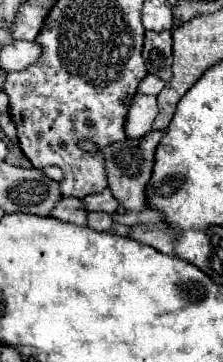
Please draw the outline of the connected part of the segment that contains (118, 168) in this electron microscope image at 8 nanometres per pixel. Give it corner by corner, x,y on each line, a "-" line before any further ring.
148,132
142,138
136,140
122,140
118,144
110,144
102,150
104,154
104,168
106,168
106,178
108,178
108,188
112,190
114,198
126,208
126,210
146,210
146,200
144,200
144,188
146,182
152,176
152,166
154,166
154,150
158,142
162,140
164,132

